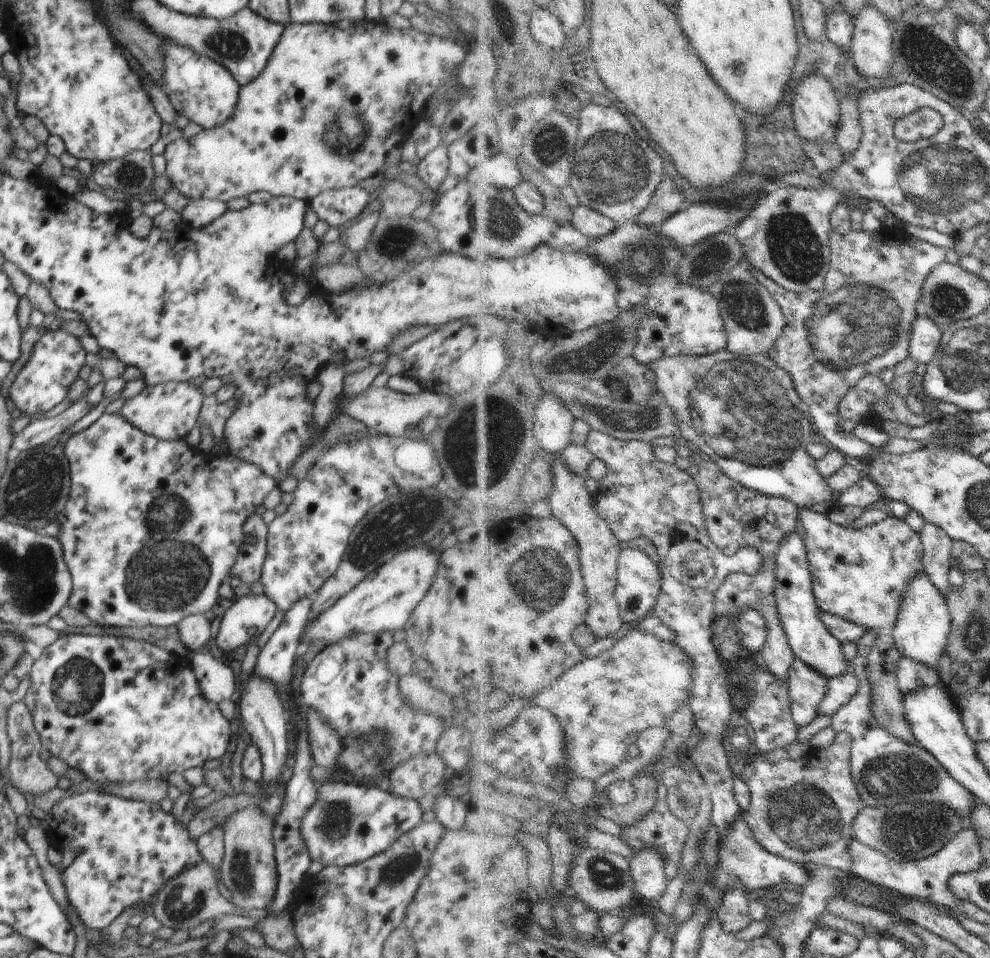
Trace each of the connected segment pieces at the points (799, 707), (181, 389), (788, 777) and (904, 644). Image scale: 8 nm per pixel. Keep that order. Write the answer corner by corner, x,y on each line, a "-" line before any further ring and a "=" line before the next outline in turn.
797,659
791,670
790,694
795,721
800,728
812,724
820,716
820,703
826,698
830,679
=
170,381
162,385
146,386
136,397
125,402
120,413
132,426
160,440
185,439
198,424
203,395
199,387
188,382
=
841,731
832,748
827,751
810,751
803,760
784,759
775,763
767,757
756,757
745,765
745,770
739,775
747,781
753,792
753,803
745,817
757,839
772,854
797,863
820,863
845,871
854,867
851,842
855,836
855,820
865,809
864,797
860,794
859,783
854,775
854,743
851,732
=
920,569
919,575
916,575
907,586
907,596
899,612
899,622
892,630
897,645
902,649
903,654
911,659
927,664
929,667
938,666
938,658
942,650
947,648
946,638
951,634
952,622
953,618
946,597
939,588
936,588
925,570

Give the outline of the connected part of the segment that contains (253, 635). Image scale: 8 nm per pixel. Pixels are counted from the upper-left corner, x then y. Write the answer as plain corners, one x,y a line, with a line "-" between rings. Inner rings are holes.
251,592
238,597
222,616
217,633
217,645
227,654
226,659
231,658
236,648
256,640
276,612
276,603
265,594

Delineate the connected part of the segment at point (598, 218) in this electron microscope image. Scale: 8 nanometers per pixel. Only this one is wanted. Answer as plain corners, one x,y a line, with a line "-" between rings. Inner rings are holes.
580,204
572,216
572,222
584,233
591,237
602,238
612,234
620,224
606,216
603,212

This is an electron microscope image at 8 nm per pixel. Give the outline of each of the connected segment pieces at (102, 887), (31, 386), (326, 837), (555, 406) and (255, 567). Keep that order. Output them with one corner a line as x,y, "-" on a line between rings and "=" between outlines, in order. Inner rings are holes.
95,790
68,796
53,806
48,814
43,814
41,821
54,856
63,852
64,848
78,850
74,862
62,870
61,879
69,904
78,913
81,922
97,931
112,924
114,918
124,917
123,910
126,908
152,904
154,896
167,880
203,861
188,829
172,813
163,811
159,803
122,799
=
62,328
48,331
34,344
30,358
16,374
7,398
14,402
22,415
32,418
56,412
61,402
66,400
70,385
78,379
86,354
84,346
73,334
=
328,780
318,783
317,797
302,818
301,837
311,860
324,867
358,864
384,852
400,835
412,830
422,820
418,801
396,796
360,781
=
544,393
536,420
535,431
543,452
551,457
562,455
573,442
576,415
558,395
=
254,512
244,521
243,531
244,540
230,574
251,585
261,578
261,570
267,555
268,527
261,515

